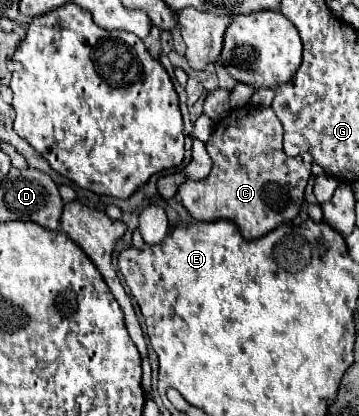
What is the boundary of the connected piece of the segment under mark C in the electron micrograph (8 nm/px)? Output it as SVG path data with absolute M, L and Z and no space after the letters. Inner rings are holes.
M247 105L229 111L229 115L215 125L213 135L205 145L213 159L209 177L203 181L185 181L179 187L181 203L193 219L229 219L239 225L245 239L259 239L297 217L313 159L307 153L297 159L283 153L283 127L271 107Z

